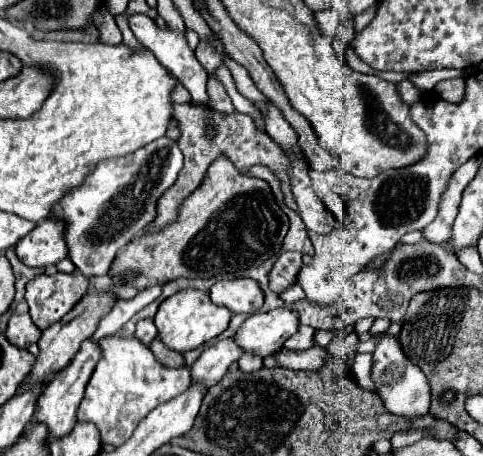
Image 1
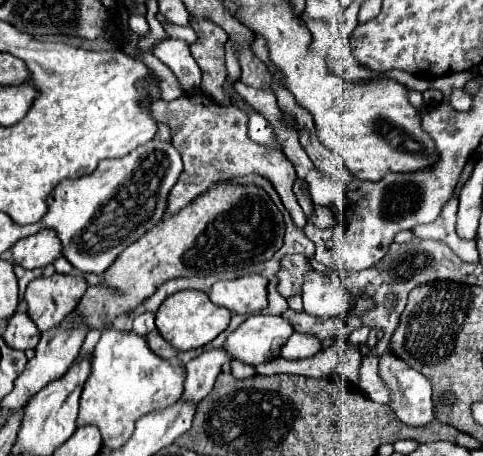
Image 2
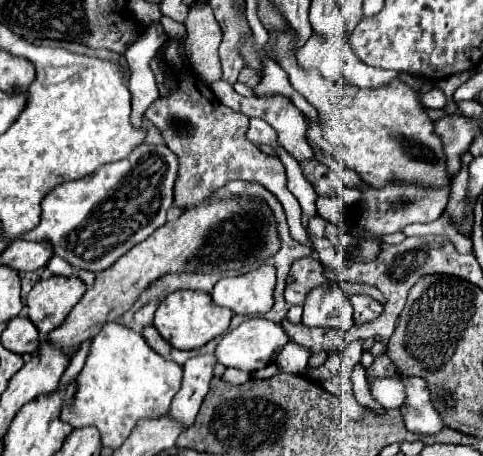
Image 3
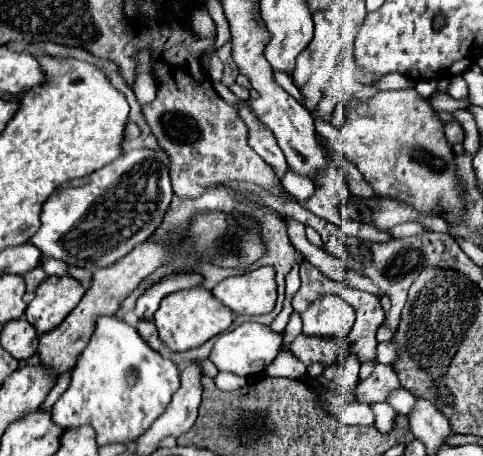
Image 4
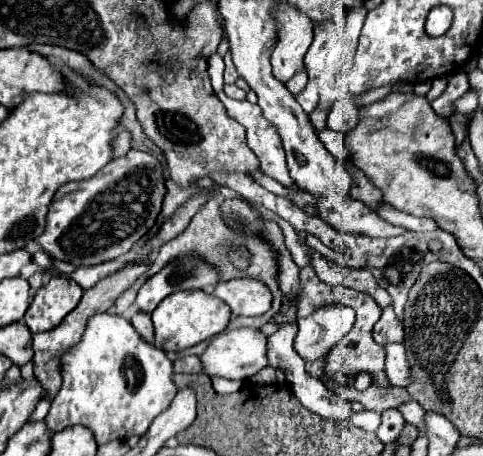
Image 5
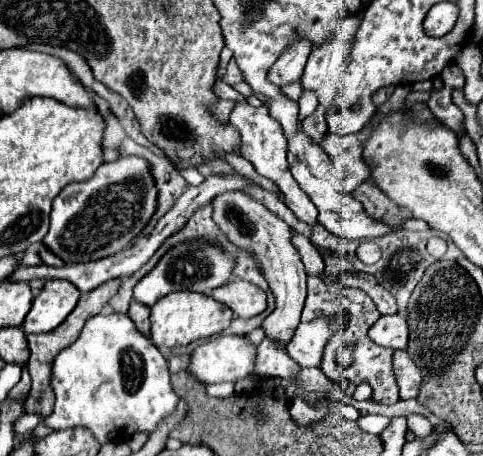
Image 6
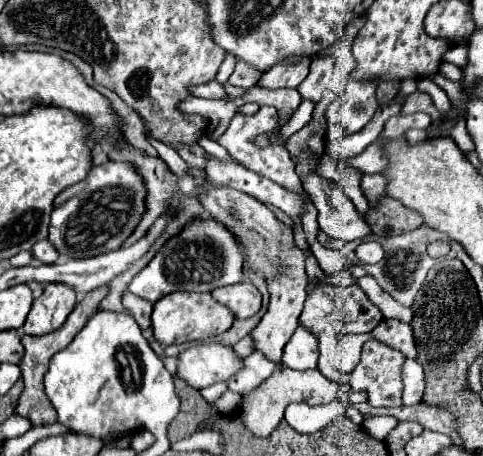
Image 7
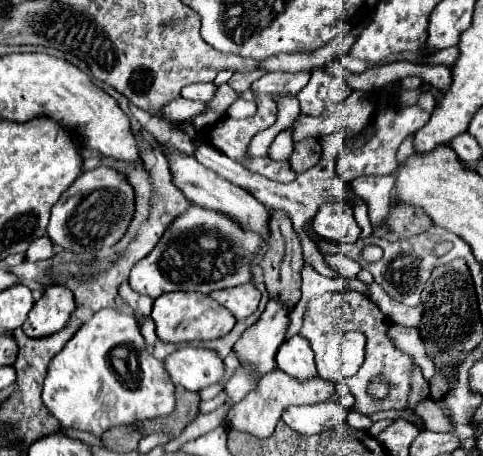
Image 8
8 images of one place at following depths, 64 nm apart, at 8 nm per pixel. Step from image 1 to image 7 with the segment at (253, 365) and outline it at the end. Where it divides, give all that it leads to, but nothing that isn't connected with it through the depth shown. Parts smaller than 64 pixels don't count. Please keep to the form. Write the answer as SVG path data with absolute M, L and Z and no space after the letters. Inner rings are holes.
M212 384L212 386L204 388L204 390L200 390L200 394L202 394L208 402L214 402L214 400L218 400L226 390L228 390L228 384Z

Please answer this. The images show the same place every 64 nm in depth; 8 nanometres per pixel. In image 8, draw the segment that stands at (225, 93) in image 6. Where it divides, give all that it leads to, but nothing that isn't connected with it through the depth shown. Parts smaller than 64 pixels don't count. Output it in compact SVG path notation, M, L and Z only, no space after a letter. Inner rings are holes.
M206 82L206 84L192 84L192 86L186 86L182 90L182 98L188 98L188 100L202 100L202 102L208 102L214 98L218 86L214 82Z

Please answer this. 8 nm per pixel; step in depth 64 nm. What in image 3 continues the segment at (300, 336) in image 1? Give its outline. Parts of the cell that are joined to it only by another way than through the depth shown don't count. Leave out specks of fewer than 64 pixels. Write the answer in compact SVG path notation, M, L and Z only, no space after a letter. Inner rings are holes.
M288 342L282 352L276 358L276 364L280 364L280 368L284 372L292 372L292 374L302 374L306 364L308 364L310 356L308 352L304 352L304 348L300 348L300 344L292 344Z

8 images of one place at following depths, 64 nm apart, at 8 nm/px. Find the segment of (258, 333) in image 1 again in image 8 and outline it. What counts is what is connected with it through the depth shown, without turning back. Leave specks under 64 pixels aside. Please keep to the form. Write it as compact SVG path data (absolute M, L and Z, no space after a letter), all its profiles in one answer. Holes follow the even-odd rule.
M186 346L166 358L166 370L174 384L198 392L210 384L216 384L224 376L224 360L216 350Z

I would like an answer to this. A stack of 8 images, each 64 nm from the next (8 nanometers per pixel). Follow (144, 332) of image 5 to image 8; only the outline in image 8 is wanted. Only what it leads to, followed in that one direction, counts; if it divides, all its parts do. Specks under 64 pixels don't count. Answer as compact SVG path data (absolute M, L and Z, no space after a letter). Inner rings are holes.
M122 284L122 286L120 286L120 296L122 296L122 300L128 304L128 308L134 312L136 318L148 318L148 316L150 316L150 312L152 312L152 302L154 302L152 298L134 292L128 284Z

